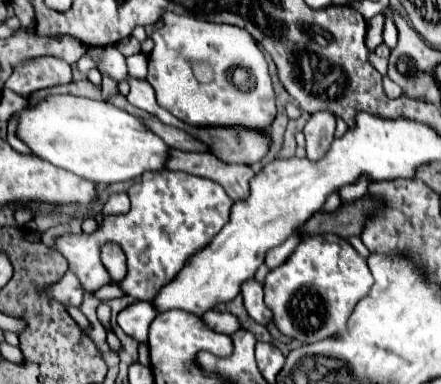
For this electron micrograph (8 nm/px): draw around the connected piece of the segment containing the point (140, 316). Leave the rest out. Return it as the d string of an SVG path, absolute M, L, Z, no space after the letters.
M136 301L130 307L126 307L124 311L120 311L118 325L126 331L126 335L136 339L138 343L146 343L150 323L152 323L152 319L156 319L156 315L158 315L158 311L152 303Z

